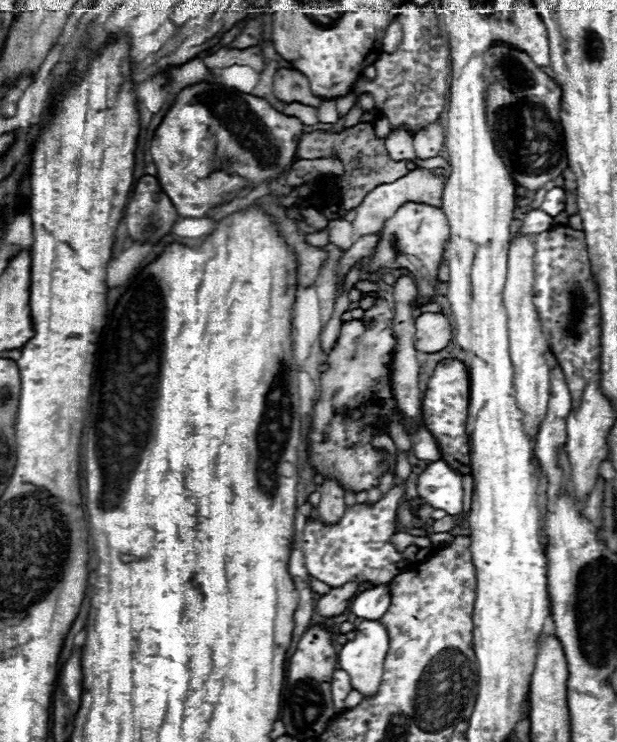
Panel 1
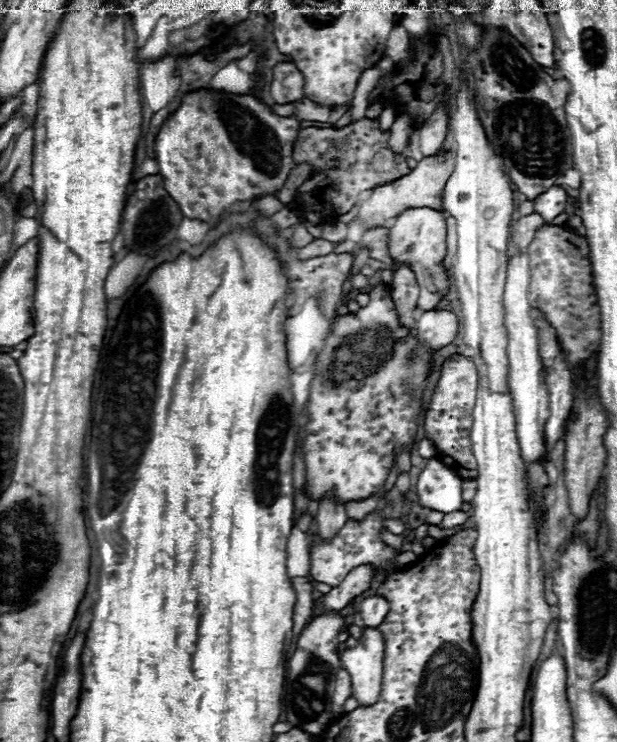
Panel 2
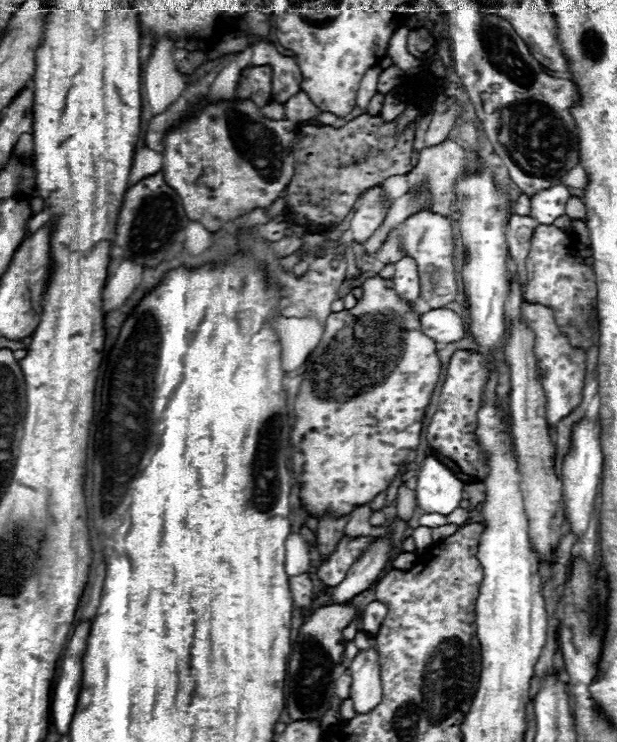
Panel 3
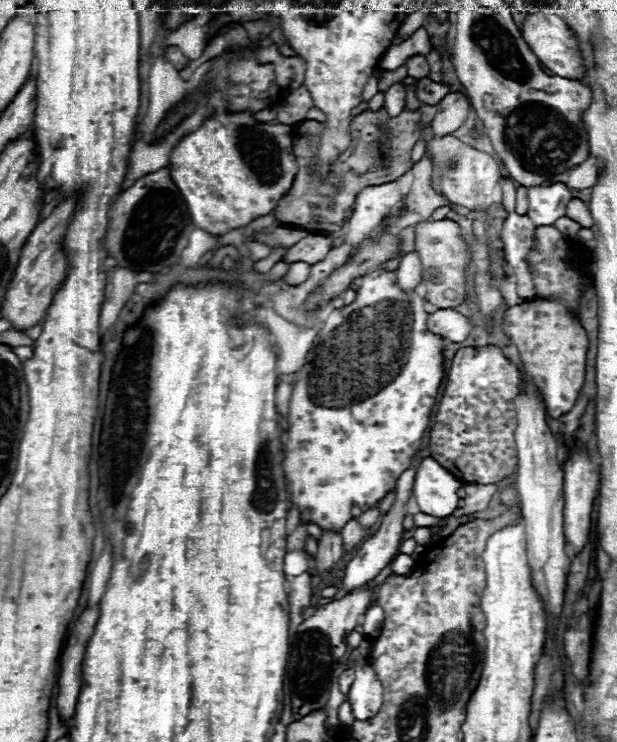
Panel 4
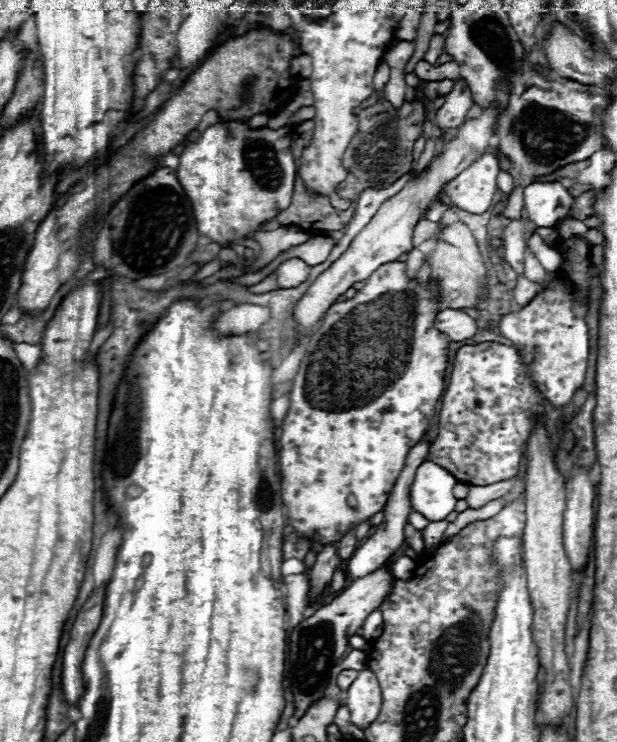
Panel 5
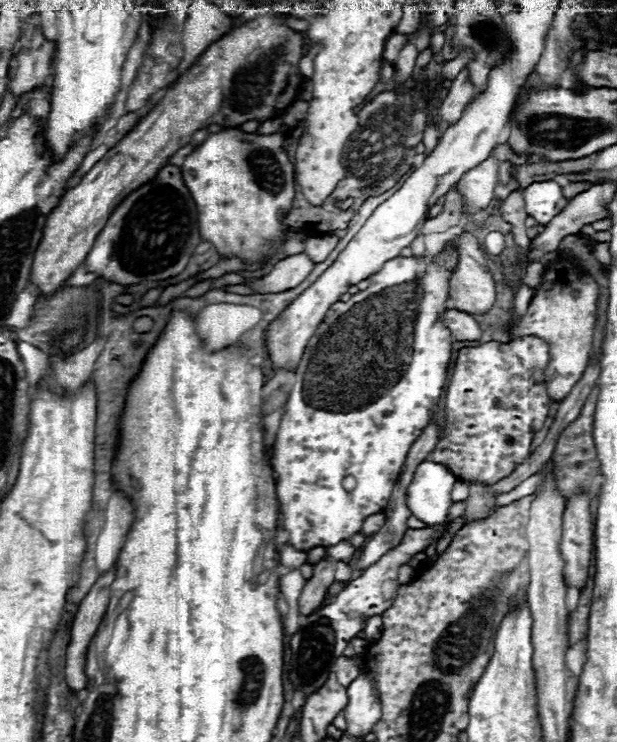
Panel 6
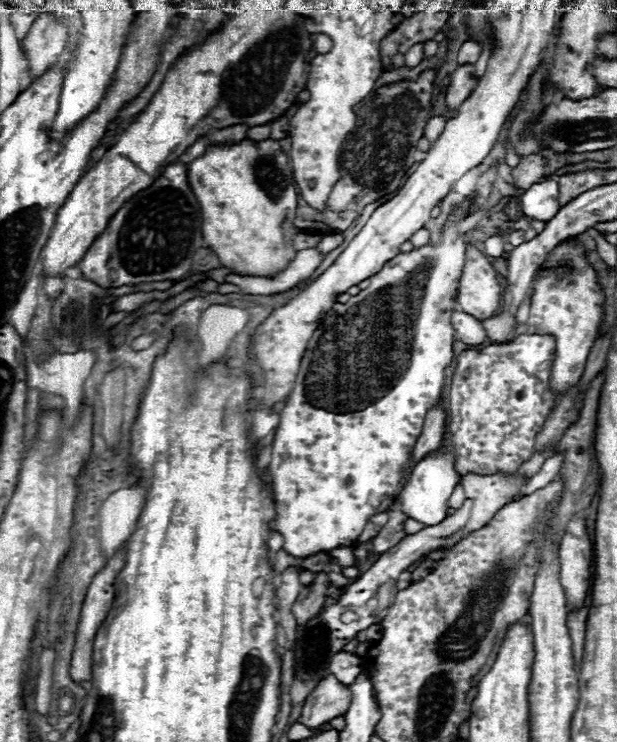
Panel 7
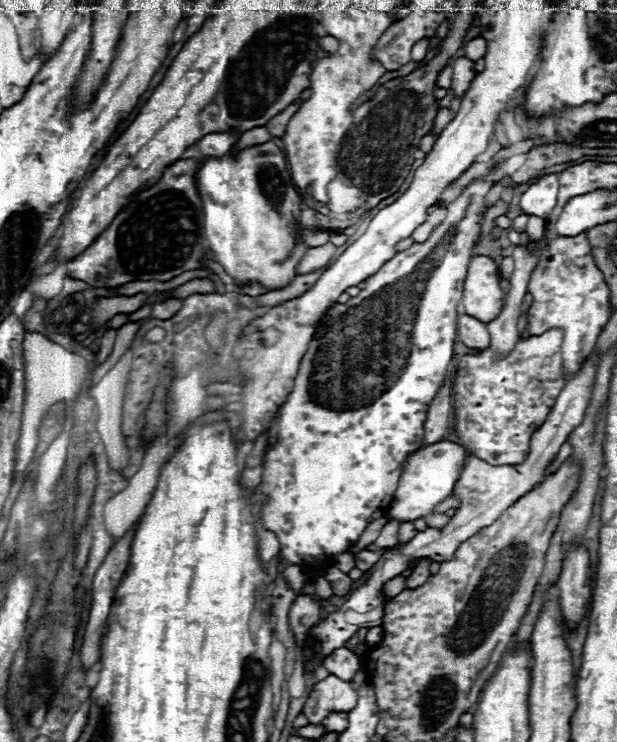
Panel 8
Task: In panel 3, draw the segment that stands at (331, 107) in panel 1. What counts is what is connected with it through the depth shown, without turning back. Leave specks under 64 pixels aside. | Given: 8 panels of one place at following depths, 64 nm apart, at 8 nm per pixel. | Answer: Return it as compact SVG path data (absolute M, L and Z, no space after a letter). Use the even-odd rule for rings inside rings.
M300 90L298 94L294 94L294 96L292 96L288 102L284 102L282 106L284 106L284 118L286 118L286 120L292 120L292 122L312 120L312 118L320 112L304 90Z

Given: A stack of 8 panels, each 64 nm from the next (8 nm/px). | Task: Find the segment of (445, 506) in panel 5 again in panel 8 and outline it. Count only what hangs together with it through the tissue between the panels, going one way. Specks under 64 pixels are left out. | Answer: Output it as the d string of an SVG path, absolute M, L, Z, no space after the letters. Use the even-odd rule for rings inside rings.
M448 440L436 442L434 446L426 446L426 448L420 448L412 454L408 454L404 460L404 470L398 480L398 488L394 492L394 498L392 498L392 504L390 504L390 510L386 516L396 522L412 522L420 516L426 516L426 524L430 528L442 530L450 522L450 516L448 514L432 514L432 508L436 504L440 504L446 496L450 496L456 480L462 474L464 454L466 452L462 446L448 442Z

